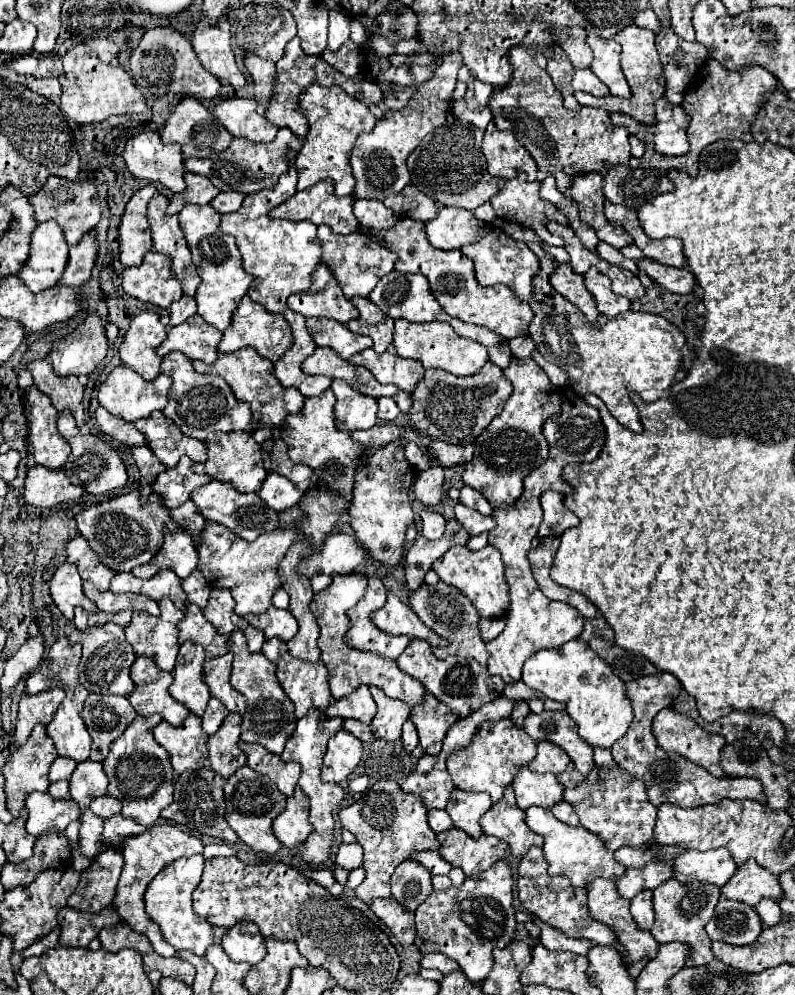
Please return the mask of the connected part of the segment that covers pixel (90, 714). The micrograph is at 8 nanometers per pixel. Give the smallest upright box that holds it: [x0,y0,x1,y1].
[82,695,136,761]

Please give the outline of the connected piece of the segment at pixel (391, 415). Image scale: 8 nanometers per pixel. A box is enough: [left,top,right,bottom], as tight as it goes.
[378,397,400,423]

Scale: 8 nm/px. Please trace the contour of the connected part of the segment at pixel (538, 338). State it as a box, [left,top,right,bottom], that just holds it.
[528,241,686,433]

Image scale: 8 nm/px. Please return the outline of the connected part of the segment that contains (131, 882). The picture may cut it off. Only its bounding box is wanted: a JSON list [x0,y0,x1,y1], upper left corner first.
[112,825,204,957]

